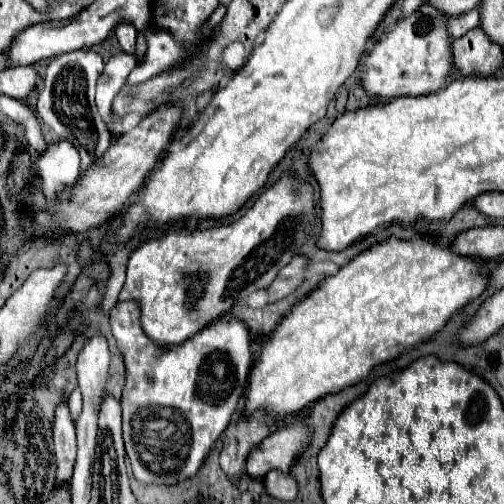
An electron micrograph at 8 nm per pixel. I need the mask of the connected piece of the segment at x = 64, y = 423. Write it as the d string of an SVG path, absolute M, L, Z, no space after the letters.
M62 399L54 411L54 453L58 459L56 485L62 485L70 481L76 461L76 427L68 409L68 399Z

